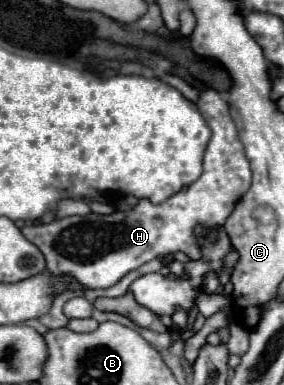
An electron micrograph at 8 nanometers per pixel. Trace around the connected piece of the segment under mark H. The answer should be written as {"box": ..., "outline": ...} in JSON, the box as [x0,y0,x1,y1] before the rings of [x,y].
{"box":[21,88,251,290],"outline":[[[211,88],[201,90],[195,104],[211,128],[211,140],[203,158],[203,174],[193,184],[175,192],[161,204],[141,198],[133,208],[117,210],[107,216],[91,212],[87,216],[67,216],[49,224],[31,224],[21,228],[23,236],[43,254],[45,272],[49,276],[69,276],[69,280],[75,278],[83,290],[99,290],[111,288],[127,272],[153,258],[163,258],[171,252],[185,252],[189,258],[201,256],[195,244],[193,226],[225,224],[235,208],[235,200],[249,190],[251,168],[243,154],[243,144],[239,142],[223,94]]]}

